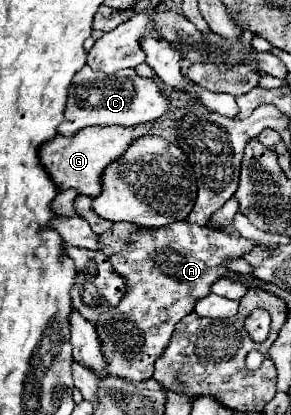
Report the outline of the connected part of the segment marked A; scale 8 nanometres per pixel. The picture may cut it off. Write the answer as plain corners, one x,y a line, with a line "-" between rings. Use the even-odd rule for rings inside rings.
181,220
159,230
141,228
139,232
131,232
127,248
109,256
115,272
125,278
127,290
121,302
103,312
95,324
107,372
135,382
149,380
153,364
165,352
175,324
193,312
199,298
211,294
211,284
227,274
225,262
245,256
253,246
265,248
263,244
241,238
233,224
213,228

